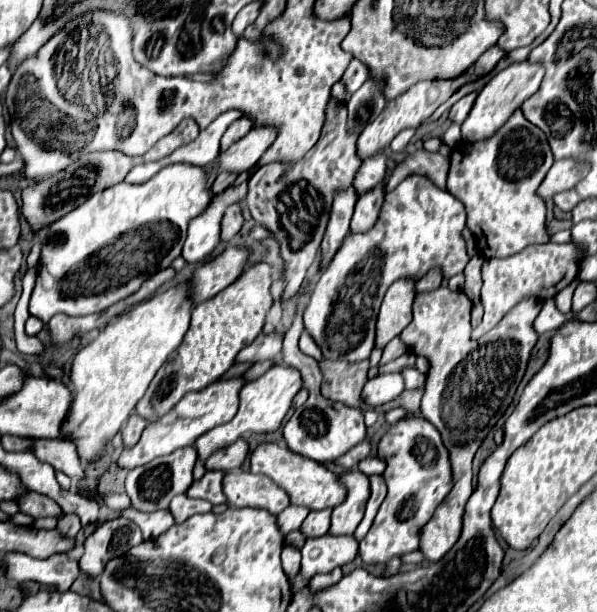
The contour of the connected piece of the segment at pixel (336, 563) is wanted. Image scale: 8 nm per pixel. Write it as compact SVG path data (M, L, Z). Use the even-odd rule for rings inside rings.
M325 535L319 539L305 539L301 547L301 571L293 581L293 589L301 589L315 573L329 573L357 555L357 541L351 535Z

